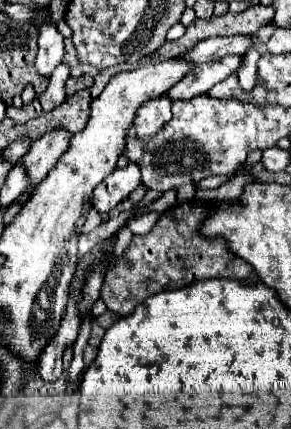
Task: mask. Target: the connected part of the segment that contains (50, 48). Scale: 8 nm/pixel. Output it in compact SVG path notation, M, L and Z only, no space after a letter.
M54 23L40 25L38 37L38 55L36 55L36 69L42 75L50 75L64 59L64 37L56 29Z

